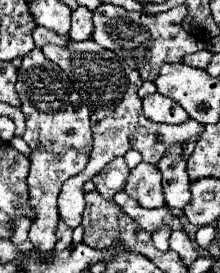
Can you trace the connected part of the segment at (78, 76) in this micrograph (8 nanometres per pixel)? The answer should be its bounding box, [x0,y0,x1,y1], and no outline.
[44,40,204,228]

